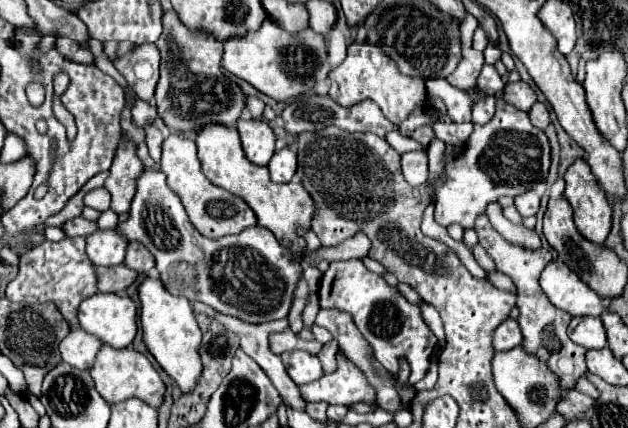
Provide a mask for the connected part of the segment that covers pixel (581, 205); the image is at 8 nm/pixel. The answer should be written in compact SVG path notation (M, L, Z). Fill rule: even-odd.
M576 159L568 171L564 173L564 181L566 181L566 191L564 191L564 197L566 201L570 203L572 211L574 211L574 223L576 223L576 229L580 231L582 237L586 237L588 241L592 243L598 243L602 245L610 233L610 227L612 227L612 205L604 193L604 189L598 185L594 173L590 171L588 163L584 159Z

